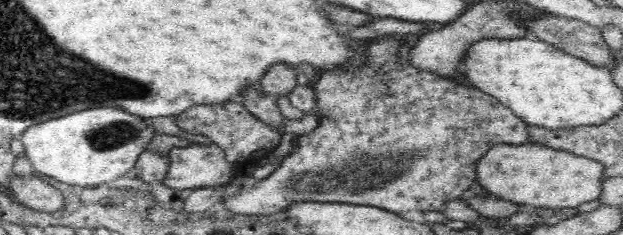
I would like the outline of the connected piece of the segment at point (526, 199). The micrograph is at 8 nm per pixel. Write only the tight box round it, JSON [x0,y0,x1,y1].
[475,143,603,210]

